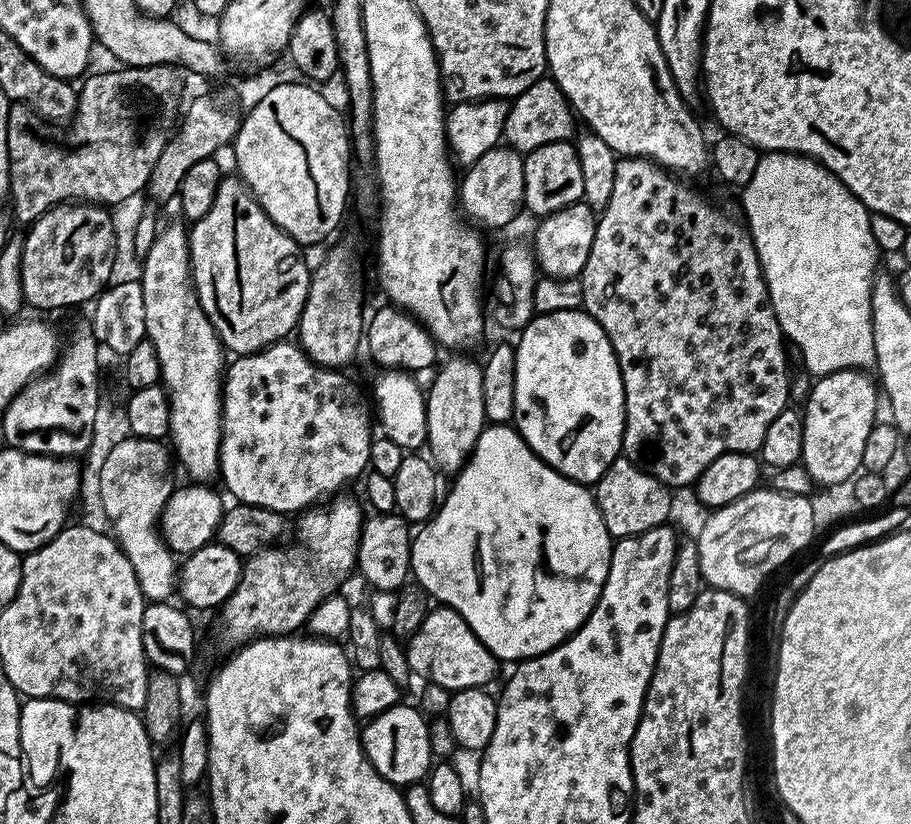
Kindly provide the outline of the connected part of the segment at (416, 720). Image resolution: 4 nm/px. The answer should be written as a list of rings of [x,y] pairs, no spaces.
[[[401,702],[382,710],[363,725],[360,744],[368,761],[378,770],[383,780],[397,786],[419,784],[427,777],[434,757],[428,733],[429,721],[419,707],[412,708],[407,702]]]

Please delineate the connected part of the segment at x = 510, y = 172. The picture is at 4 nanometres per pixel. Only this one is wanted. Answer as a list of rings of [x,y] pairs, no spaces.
[[[507,146],[486,150],[475,162],[467,165],[458,184],[458,204],[463,215],[477,225],[504,228],[524,208],[524,156]]]

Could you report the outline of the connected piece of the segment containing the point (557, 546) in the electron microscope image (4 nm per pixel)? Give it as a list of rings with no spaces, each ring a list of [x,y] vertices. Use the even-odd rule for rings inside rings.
[[[511,423],[488,424],[484,427],[474,450],[468,456],[468,463],[455,473],[453,480],[456,481],[453,482],[448,497],[444,496],[439,501],[431,519],[421,523],[418,528],[420,533],[415,533],[412,536],[410,562],[412,563],[411,575],[414,577],[415,583],[433,601],[439,602],[443,607],[453,608],[468,623],[470,630],[474,630],[474,634],[480,641],[496,655],[497,661],[523,662],[534,656],[541,656],[542,653],[548,652],[552,648],[557,648],[563,640],[567,640],[586,622],[586,618],[592,613],[602,594],[610,570],[614,538],[606,530],[606,522],[602,522],[602,510],[598,510],[598,502],[593,489],[576,480],[566,478],[558,470],[550,467],[542,458],[538,458]]]

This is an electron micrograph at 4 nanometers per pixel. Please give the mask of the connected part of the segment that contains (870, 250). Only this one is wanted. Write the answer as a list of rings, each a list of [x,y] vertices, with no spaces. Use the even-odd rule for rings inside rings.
[[[764,152],[760,161],[754,166],[754,174],[750,182],[742,190],[744,196],[744,216],[746,227],[751,235],[752,244],[760,259],[760,271],[764,273],[764,281],[768,287],[768,301],[780,323],[781,333],[789,341],[796,343],[804,364],[813,372],[813,377],[828,376],[832,372],[841,372],[847,368],[868,370],[876,363],[874,354],[874,334],[872,333],[872,281],[878,275],[876,263],[882,259],[880,247],[874,242],[874,234],[870,234],[870,210],[857,196],[844,185],[830,169],[825,168],[811,156],[799,156],[796,152]]]

